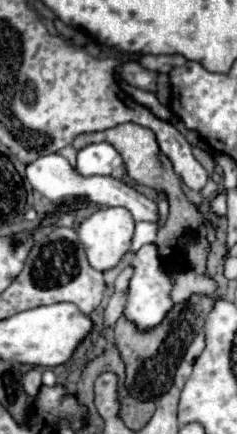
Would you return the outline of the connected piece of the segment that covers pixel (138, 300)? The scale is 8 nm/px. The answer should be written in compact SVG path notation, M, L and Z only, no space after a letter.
M151 242L151 244L141 246L141 250L133 256L131 268L133 268L133 278L129 280L129 288L125 290L127 304L125 304L123 316L129 322L133 322L137 326L137 330L145 332L145 330L151 330L153 326L159 326L165 320L165 316L169 314L169 310L175 306L171 300L171 290L175 286L177 274L185 270L185 262L181 258L181 254L175 254L173 258L169 258L169 264L165 264L165 258L159 256L157 246Z

